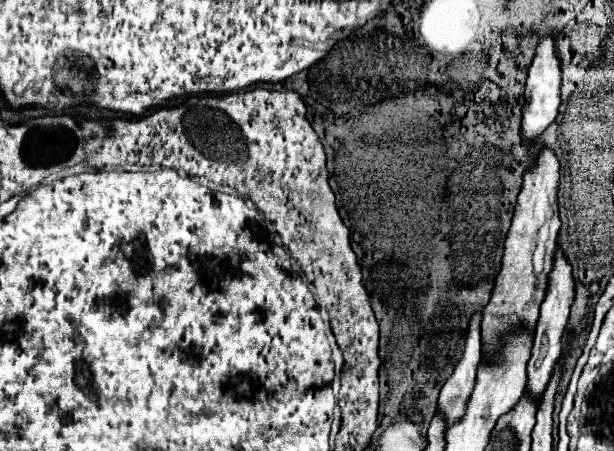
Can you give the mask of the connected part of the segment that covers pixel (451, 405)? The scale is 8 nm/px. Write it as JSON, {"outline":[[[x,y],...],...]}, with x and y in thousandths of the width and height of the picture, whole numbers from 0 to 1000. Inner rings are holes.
{"outline":[[[774,690],[764,707],[764,729],[757,747],[754,792],[744,805],[738,831],[725,845],[715,876],[715,907],[728,929],[728,947],[741,938],[757,907],[757,889],[774,854],[774,823],[783,800],[783,690]]]}

